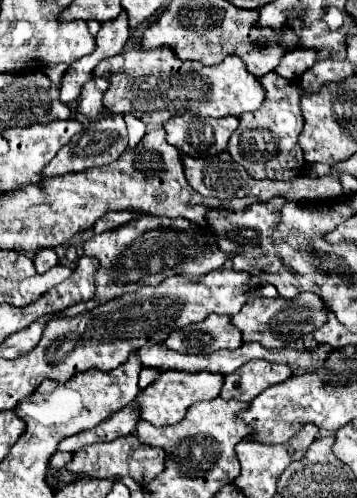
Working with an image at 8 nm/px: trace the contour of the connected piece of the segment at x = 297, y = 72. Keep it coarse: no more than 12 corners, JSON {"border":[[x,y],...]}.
{"border":[[289,50],[275,74],[295,80],[317,60],[315,52]]}

